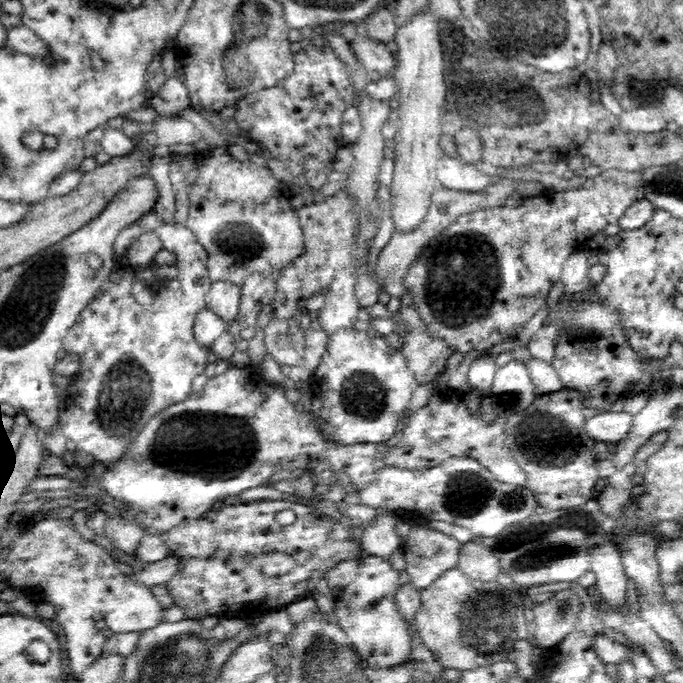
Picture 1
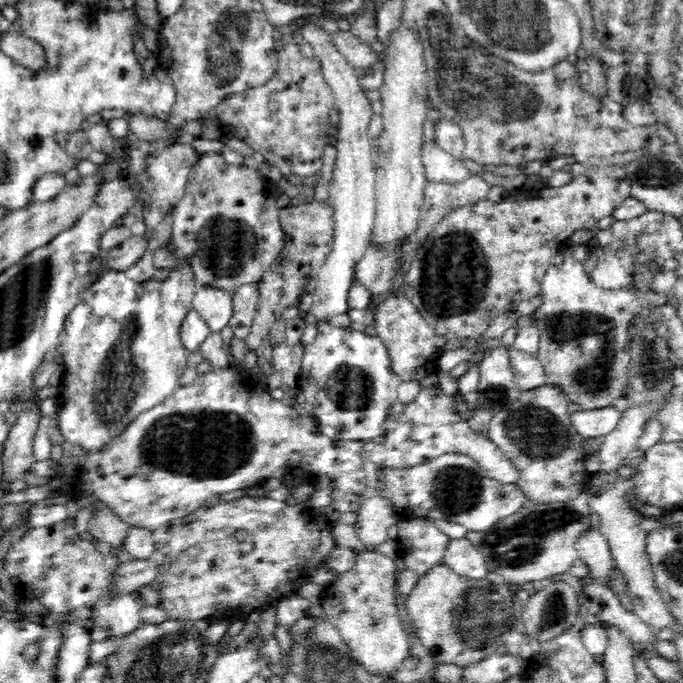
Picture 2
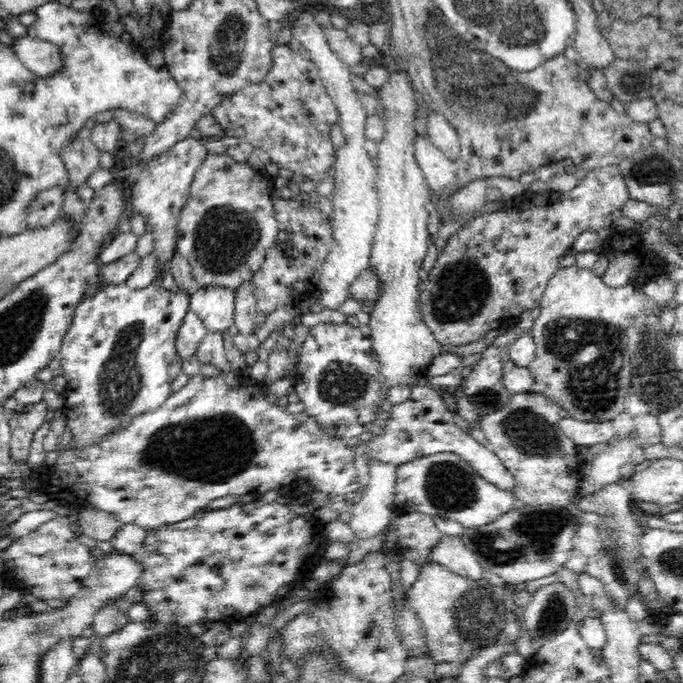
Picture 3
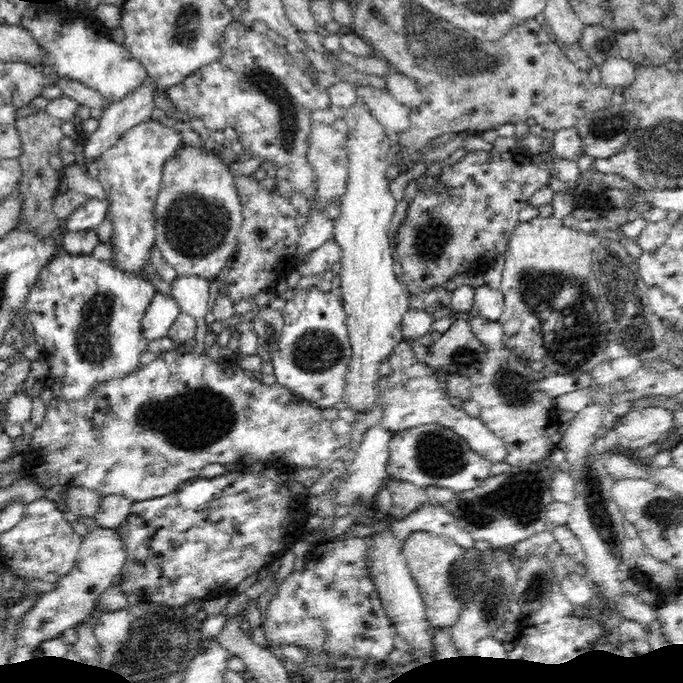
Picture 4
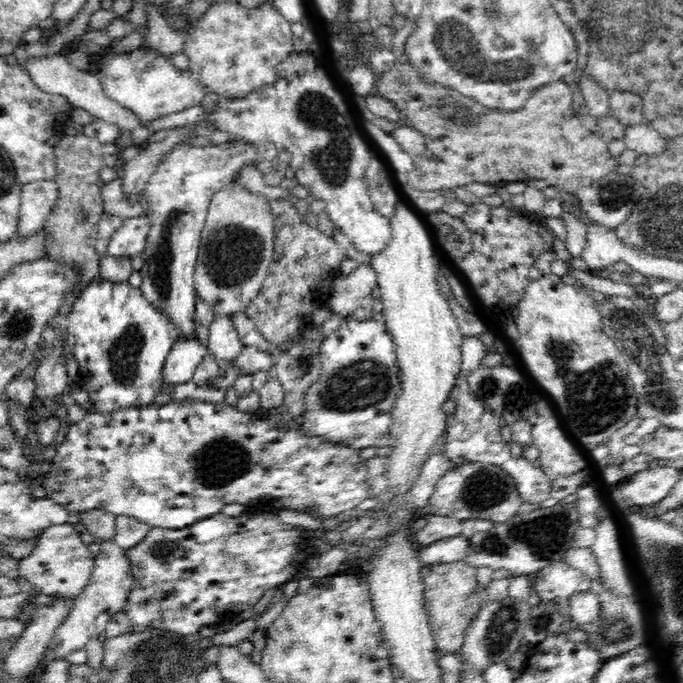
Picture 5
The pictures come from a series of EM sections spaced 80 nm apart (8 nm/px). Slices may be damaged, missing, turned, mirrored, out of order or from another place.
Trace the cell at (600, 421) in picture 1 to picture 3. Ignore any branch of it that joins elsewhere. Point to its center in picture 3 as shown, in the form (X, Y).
(582, 434)

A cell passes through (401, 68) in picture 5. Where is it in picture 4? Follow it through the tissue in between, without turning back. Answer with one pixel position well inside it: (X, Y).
(469, 86)

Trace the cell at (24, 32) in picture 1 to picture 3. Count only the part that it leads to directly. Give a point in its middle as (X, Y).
(43, 59)

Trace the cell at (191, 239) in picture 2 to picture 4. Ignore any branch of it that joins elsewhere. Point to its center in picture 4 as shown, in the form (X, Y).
(198, 215)

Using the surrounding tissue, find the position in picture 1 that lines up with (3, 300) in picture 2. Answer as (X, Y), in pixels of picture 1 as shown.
(14, 301)

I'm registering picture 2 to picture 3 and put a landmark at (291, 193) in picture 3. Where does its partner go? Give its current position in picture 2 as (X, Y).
(292, 204)

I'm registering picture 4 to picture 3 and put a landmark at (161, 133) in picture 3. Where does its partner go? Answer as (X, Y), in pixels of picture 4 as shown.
(123, 109)

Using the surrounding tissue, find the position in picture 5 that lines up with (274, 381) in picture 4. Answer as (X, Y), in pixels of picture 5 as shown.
(306, 425)

